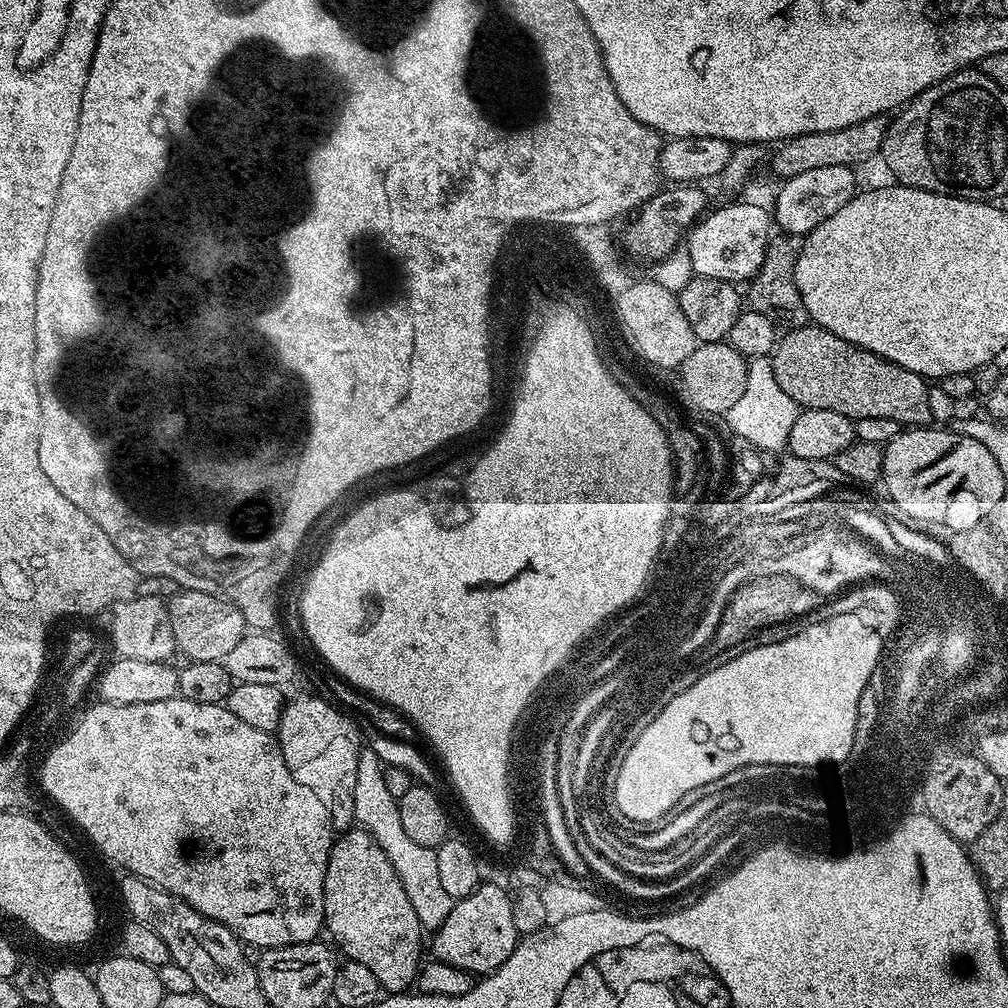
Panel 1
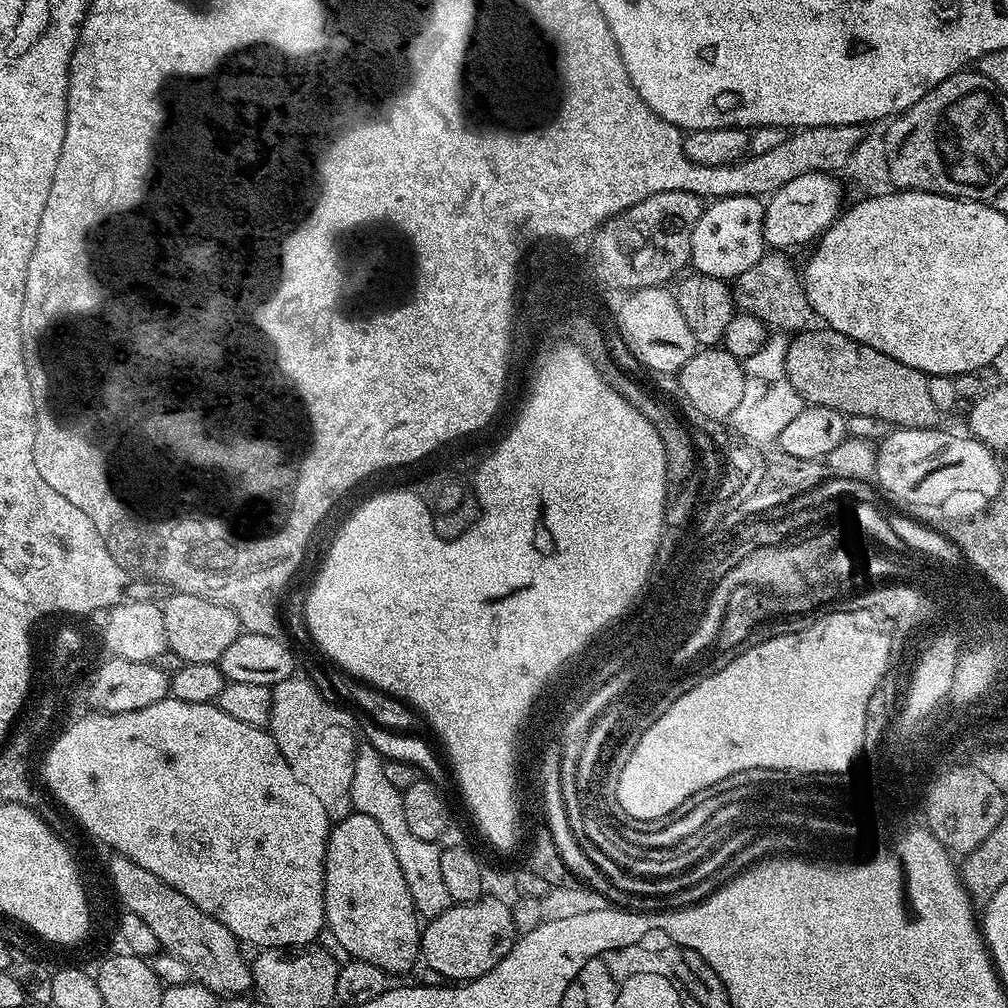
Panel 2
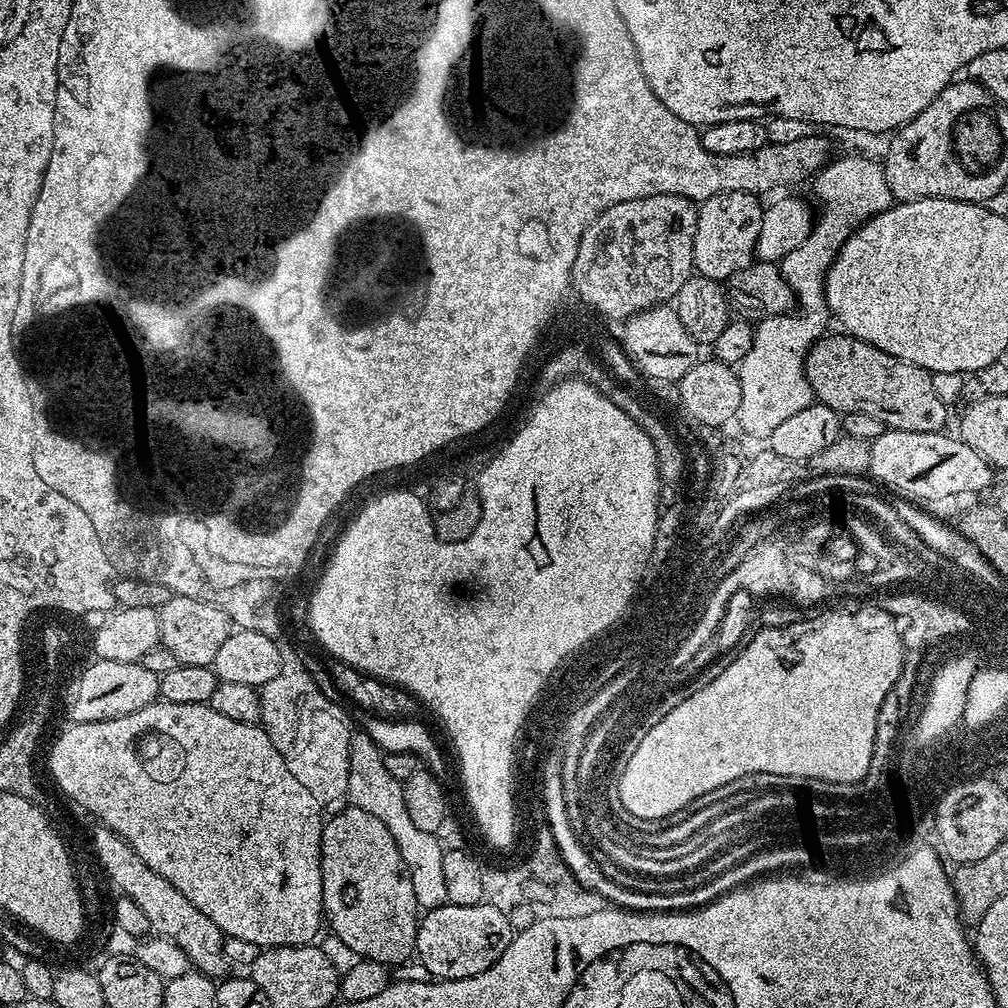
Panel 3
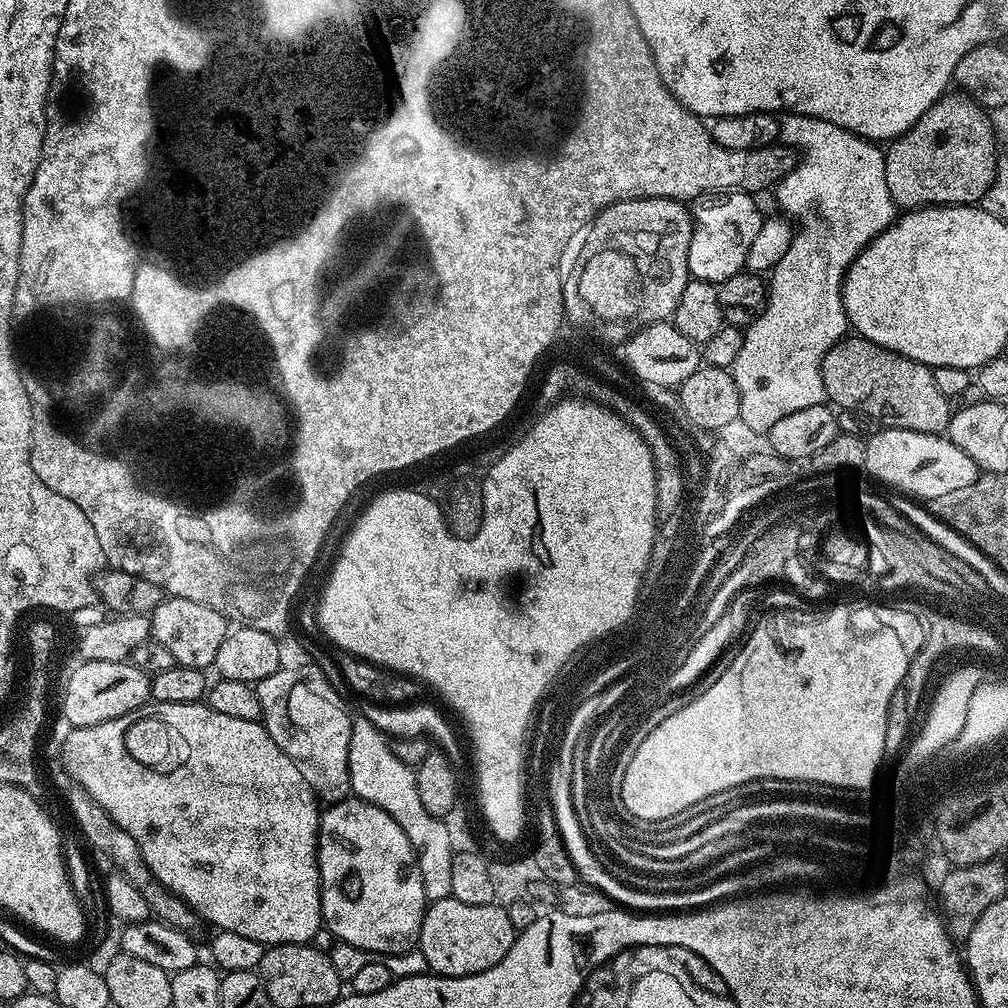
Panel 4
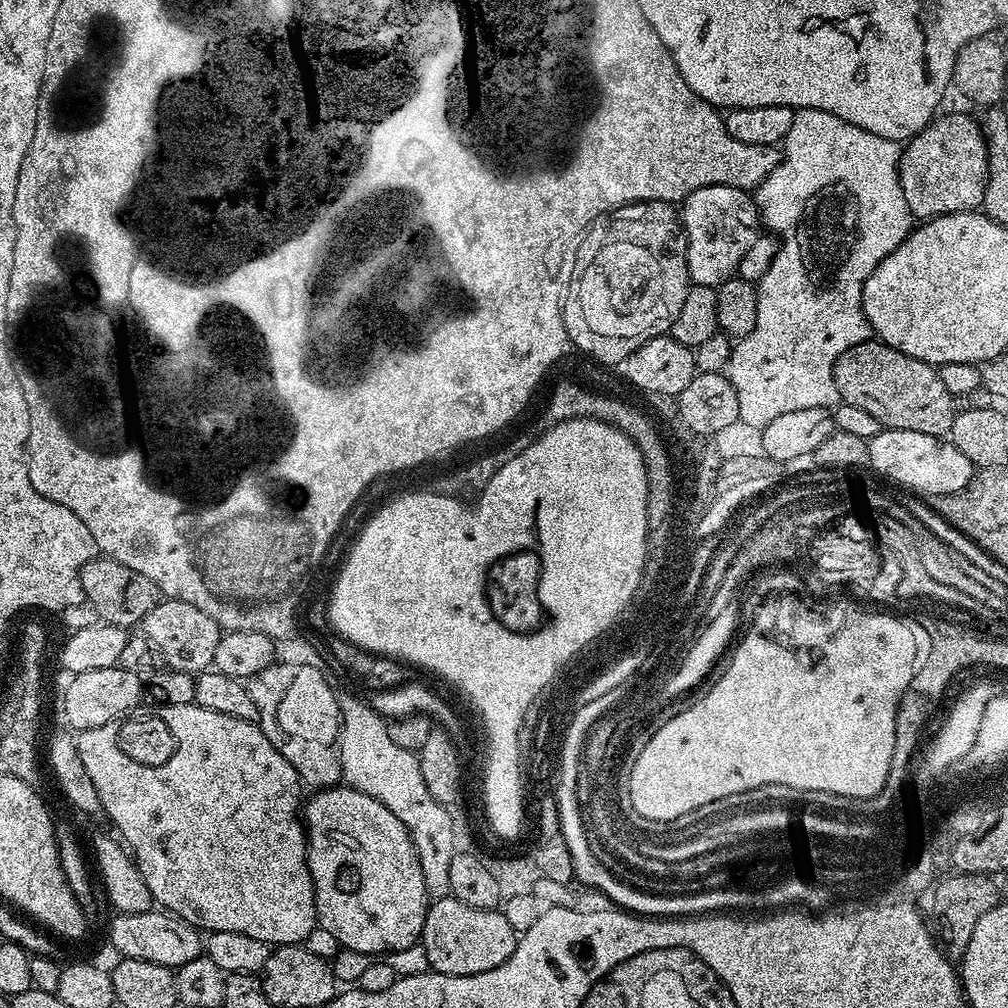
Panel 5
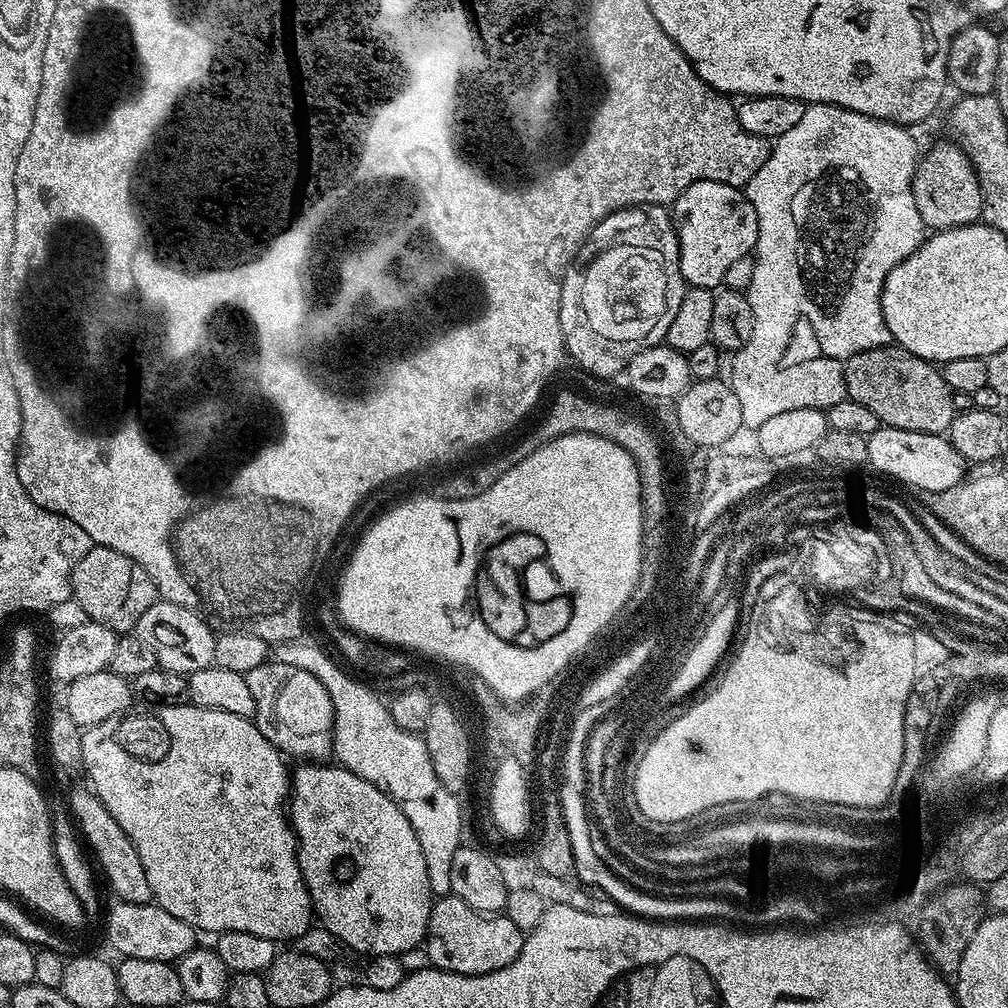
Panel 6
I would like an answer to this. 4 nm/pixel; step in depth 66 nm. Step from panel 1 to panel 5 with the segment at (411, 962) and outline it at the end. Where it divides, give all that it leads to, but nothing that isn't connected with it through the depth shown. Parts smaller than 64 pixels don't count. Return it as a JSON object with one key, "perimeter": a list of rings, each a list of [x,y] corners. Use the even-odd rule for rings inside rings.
{"perimeter":[[[335,786],[321,788],[313,791],[311,794],[313,796],[309,800],[307,797],[306,803],[303,805],[302,819],[308,838],[308,869],[310,870],[310,878],[314,882],[317,925],[321,929],[325,928],[342,947],[368,956],[364,958],[376,958],[381,954],[388,954],[384,952],[404,952],[407,948],[414,947],[415,944],[417,947],[424,935],[430,897],[426,890],[426,882],[422,878],[422,866],[418,862],[416,847],[410,838],[408,828],[402,826],[402,822],[398,822],[398,818],[394,818],[394,814],[390,814],[390,810],[386,810],[386,806],[382,806],[382,802],[378,802],[378,798],[370,798],[370,794],[362,794],[357,788]]]}

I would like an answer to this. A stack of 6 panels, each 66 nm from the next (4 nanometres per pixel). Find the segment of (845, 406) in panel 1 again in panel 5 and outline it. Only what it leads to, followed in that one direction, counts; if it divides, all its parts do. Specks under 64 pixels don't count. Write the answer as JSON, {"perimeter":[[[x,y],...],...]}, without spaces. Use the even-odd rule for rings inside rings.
{"perimeter":[[[873,338],[858,346],[850,346],[846,354],[836,359],[836,365],[832,367],[832,377],[843,403],[867,410],[873,418],[878,418],[878,422],[884,428],[914,430],[918,434],[930,434],[941,438],[947,437],[952,431],[958,405],[950,390],[946,390],[939,371],[918,358],[910,358],[910,354],[902,354],[902,350],[894,350],[894,346],[884,344],[881,340]]]}

